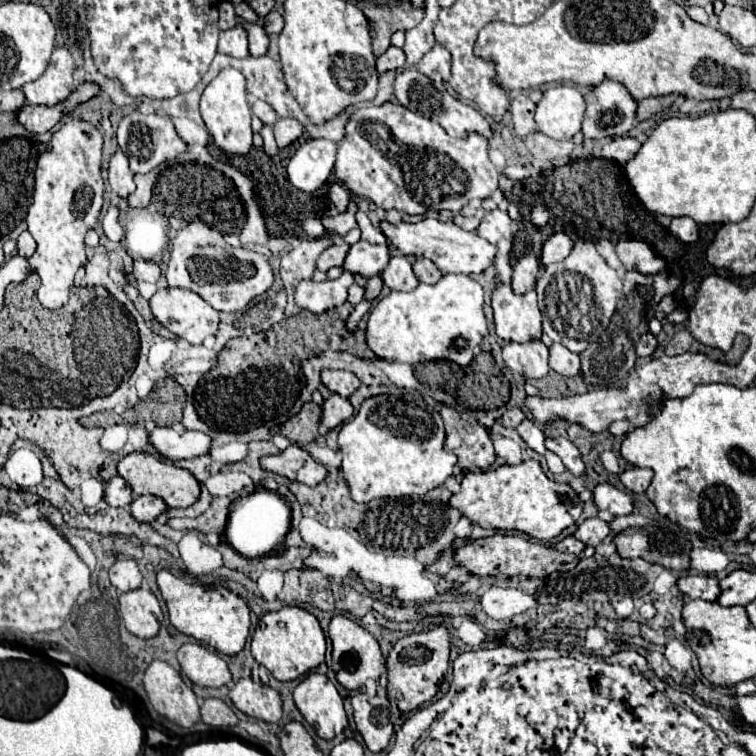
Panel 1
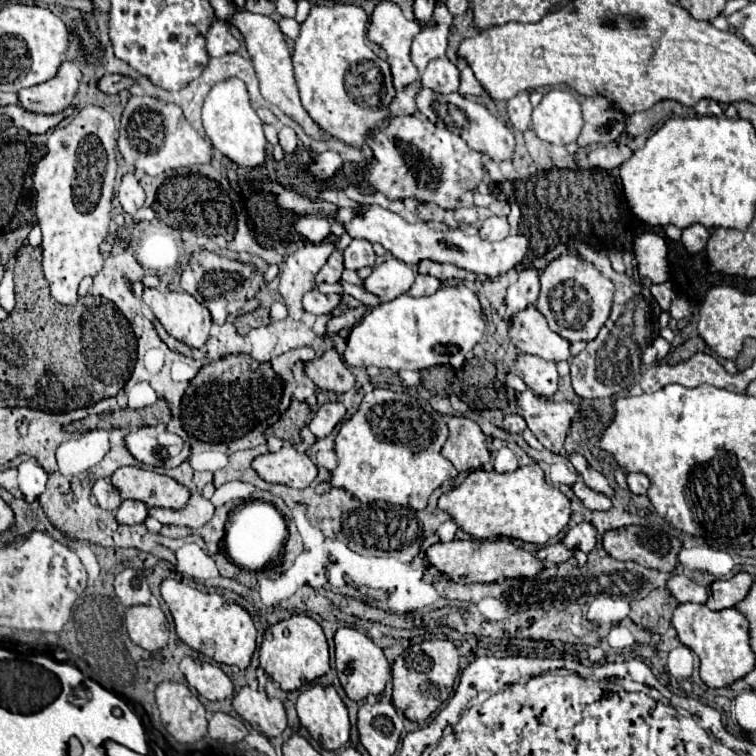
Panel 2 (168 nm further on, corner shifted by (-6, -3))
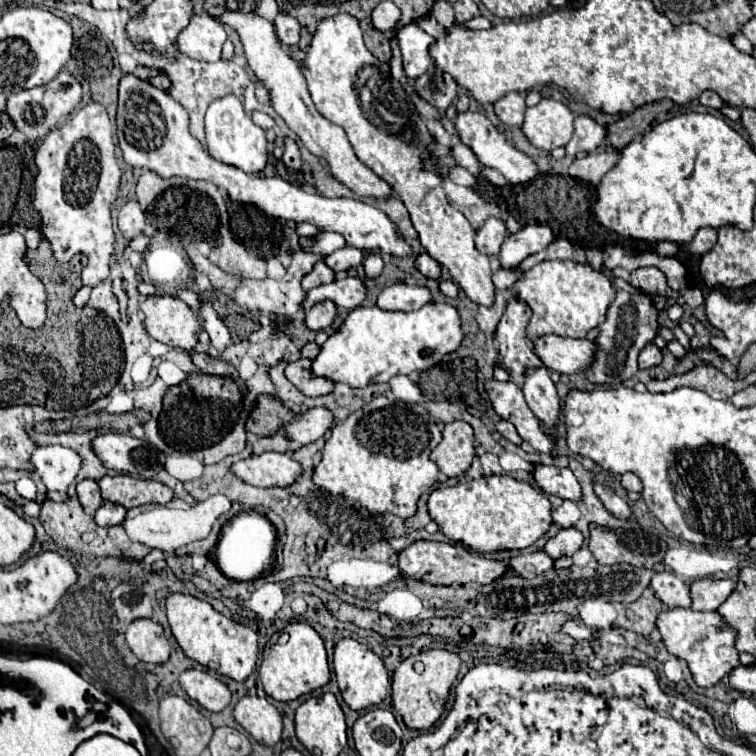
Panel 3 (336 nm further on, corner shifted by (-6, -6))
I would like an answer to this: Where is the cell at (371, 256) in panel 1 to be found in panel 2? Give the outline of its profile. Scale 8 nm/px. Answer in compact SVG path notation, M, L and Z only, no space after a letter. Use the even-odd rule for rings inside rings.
M351 240L351 244L343 250L343 264L349 270L359 270L363 266L375 264L375 252L367 240Z

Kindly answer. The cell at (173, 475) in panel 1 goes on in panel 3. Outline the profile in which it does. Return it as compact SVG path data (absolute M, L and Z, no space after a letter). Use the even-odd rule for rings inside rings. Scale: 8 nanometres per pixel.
M127 473L103 477L99 481L99 487L101 487L101 495L105 501L119 503L127 509L133 509L145 503L165 505L175 497L171 487L159 481L153 481L153 479L137 479Z

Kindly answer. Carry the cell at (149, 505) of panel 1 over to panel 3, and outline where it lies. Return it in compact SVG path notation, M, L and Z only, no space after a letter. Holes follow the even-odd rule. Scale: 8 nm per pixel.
M105 501L95 513L95 521L101 527L121 525L125 521L125 517L127 517L127 509L123 505L117 505L117 503L111 503L111 501Z

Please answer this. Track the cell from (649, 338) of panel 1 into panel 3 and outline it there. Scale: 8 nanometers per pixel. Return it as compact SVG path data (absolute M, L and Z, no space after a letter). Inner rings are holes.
M649 343L639 355L639 369L651 369L661 363L661 349L655 343Z

